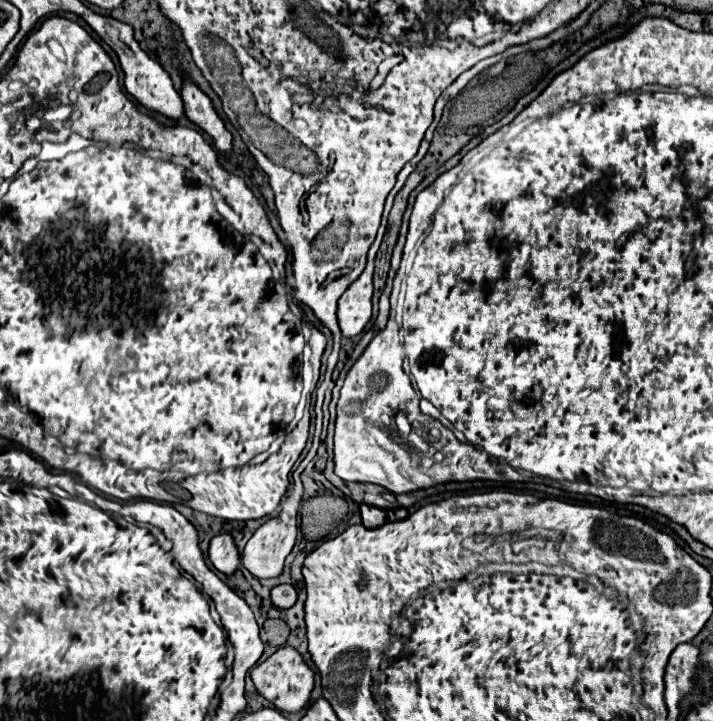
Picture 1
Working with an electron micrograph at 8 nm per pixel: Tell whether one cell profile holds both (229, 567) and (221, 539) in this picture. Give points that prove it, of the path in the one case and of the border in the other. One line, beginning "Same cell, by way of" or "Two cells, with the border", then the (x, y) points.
Same cell, by way of (231, 558), (227, 541)

